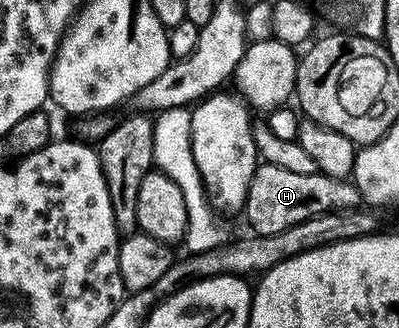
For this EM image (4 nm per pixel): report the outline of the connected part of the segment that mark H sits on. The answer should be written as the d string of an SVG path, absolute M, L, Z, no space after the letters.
M262 163L254 171L248 189L244 216L260 235L280 233L300 221L322 215L325 211L335 209L354 209L359 206L360 196L353 182L344 179L333 179L324 174L291 173L271 163Z

